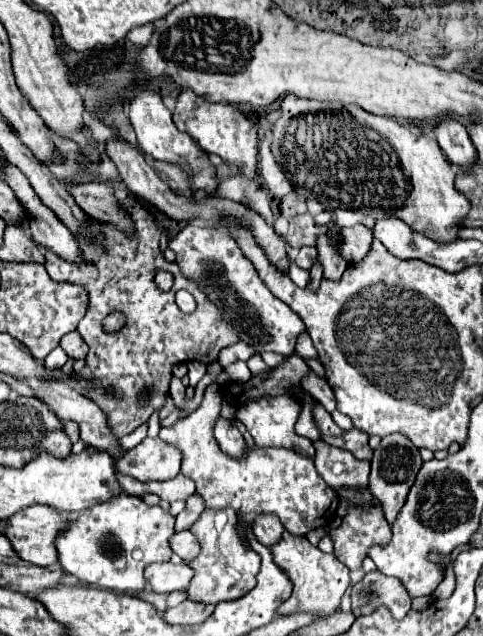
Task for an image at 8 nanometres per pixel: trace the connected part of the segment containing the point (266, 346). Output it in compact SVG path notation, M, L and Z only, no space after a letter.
M185 225L175 237L169 239L169 249L175 251L181 273L191 277L191 281L199 281L207 299L219 307L223 319L235 325L239 339L251 345L257 353L273 351L281 355L293 355L297 337L305 331L303 321L299 315L291 311L291 307L279 297L275 297L267 285L257 275L251 261L243 255L237 241L219 227L199 227L199 225Z

